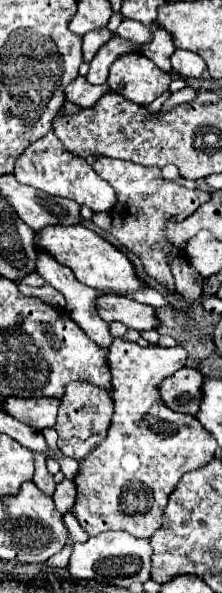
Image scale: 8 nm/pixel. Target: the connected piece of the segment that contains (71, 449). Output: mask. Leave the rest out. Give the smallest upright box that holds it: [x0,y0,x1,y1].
[54,383,112,461]

